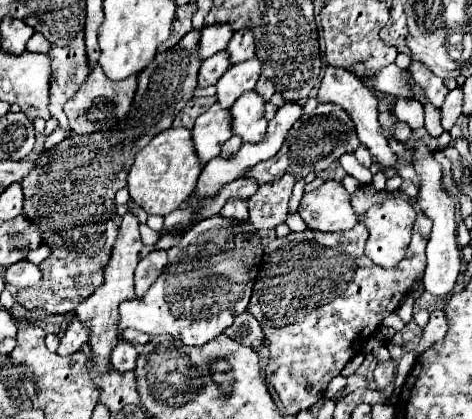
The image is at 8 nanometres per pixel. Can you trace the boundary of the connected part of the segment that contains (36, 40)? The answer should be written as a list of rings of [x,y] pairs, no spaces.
[[[34,33],[34,35],[30,37],[26,49],[32,51],[32,53],[48,53],[48,51],[50,51],[50,43],[48,43],[48,39],[46,39],[42,33]]]

